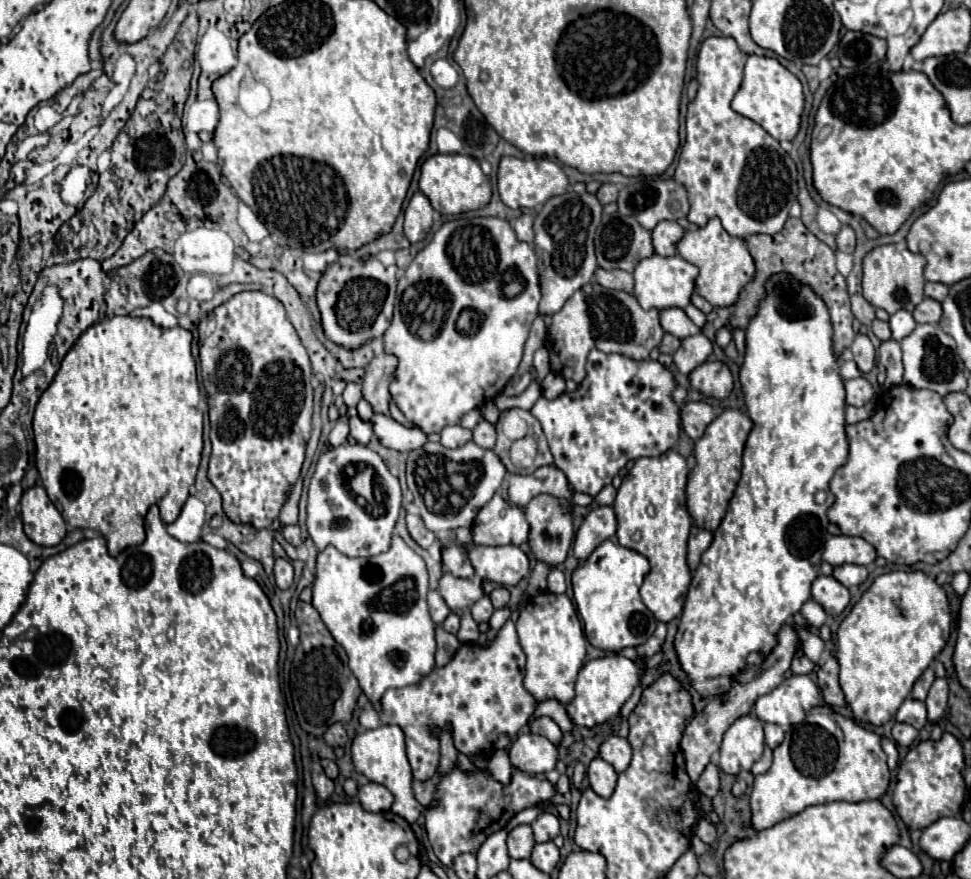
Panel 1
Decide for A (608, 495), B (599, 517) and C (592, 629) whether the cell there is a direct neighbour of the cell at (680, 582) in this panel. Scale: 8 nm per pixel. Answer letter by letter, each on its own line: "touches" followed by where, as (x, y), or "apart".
A: touches (615, 497)
B: touches (616, 520)
C: touches (644, 578)

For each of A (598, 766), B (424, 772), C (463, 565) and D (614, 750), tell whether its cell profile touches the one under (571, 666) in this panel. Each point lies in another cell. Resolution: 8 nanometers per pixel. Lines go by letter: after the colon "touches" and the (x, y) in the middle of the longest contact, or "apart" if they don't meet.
A: apart
B: touches (525, 665)
C: apart
D: apart

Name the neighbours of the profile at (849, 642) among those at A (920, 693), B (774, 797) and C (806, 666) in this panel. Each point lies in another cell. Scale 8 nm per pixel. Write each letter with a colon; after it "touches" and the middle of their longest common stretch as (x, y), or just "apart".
A: touches (917, 679)
B: touches (859, 723)
C: apart

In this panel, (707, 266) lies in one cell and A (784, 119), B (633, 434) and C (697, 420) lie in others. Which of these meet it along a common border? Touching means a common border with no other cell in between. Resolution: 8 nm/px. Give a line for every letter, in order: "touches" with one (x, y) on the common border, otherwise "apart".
A: apart
B: apart
C: apart

